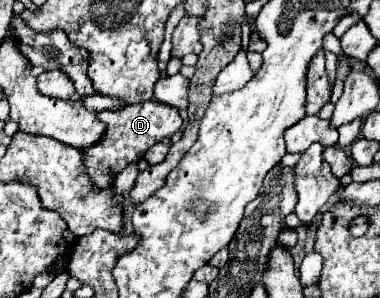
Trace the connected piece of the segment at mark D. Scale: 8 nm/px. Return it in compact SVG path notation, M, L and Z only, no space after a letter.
M156 99L126 105L120 111L100 111L98 117L102 119L102 123L106 123L104 141L92 145L90 149L84 149L88 173L98 189L108 187L112 177L116 177L128 163L140 161L144 151L148 151L154 143L174 135L182 127L182 117L180 117L178 109L168 107Z

